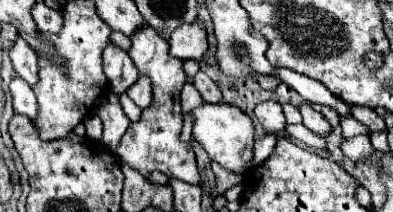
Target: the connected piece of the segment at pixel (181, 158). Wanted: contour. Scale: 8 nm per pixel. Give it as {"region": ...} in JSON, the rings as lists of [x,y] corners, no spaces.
{"region":[[[144,25],[138,29],[132,37],[132,47],[128,55],[132,57],[134,65],[142,75],[148,75],[152,79],[152,91],[154,91],[154,103],[150,103],[144,111],[140,121],[132,123],[118,149],[116,155],[122,163],[130,163],[138,173],[144,177],[150,171],[162,171],[168,177],[174,177],[178,181],[186,181],[190,185],[200,185],[200,173],[196,165],[196,155],[192,147],[182,143],[180,129],[182,129],[182,109],[180,109],[180,91],[186,83],[186,73],[182,69],[182,59],[170,57],[168,53],[168,41],[162,39],[150,25]]]}

